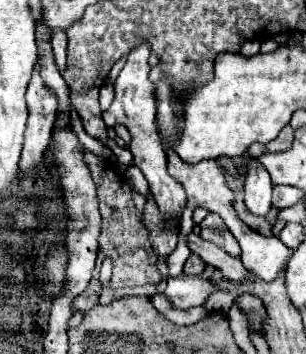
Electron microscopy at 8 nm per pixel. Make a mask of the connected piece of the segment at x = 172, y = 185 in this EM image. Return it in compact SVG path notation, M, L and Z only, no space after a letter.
M146 42L140 44L136 50L132 50L132 54L128 54L128 62L122 68L122 72L114 84L116 98L114 98L110 110L102 116L108 126L124 124L128 128L128 132L132 136L132 142L128 148L134 156L134 166L138 166L142 170L148 184L152 186L152 194L154 194L158 208L166 214L178 216L178 214L182 214L182 210L186 206L186 194L184 194L184 188L166 172L164 144L160 142L160 134L156 134L156 98L154 98L156 86L148 80L148 74L150 74L148 56L150 56L150 46Z

